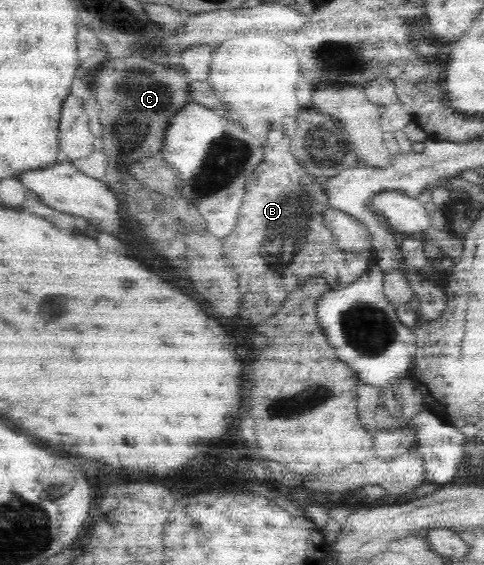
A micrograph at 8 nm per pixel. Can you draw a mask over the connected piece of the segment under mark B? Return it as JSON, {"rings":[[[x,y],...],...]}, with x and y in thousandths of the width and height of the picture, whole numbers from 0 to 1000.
{"rings":[[[599,219],[576,221],[564,225],[543,244],[545,283],[531,292],[506,326],[504,354],[494,372],[488,407],[475,421],[459,423],[463,450],[488,471],[488,481],[496,488],[496,517],[500,517],[496,559],[508,566],[525,566],[521,573],[533,573],[545,563],[570,556],[574,545],[583,545],[591,524],[645,490],[669,494],[690,513],[736,499],[777,467],[769,441],[715,446],[700,439],[692,418],[669,402],[665,379],[676,370],[674,342],[661,335],[665,322],[636,310],[636,303],[603,278],[597,264],[601,234]]]}

